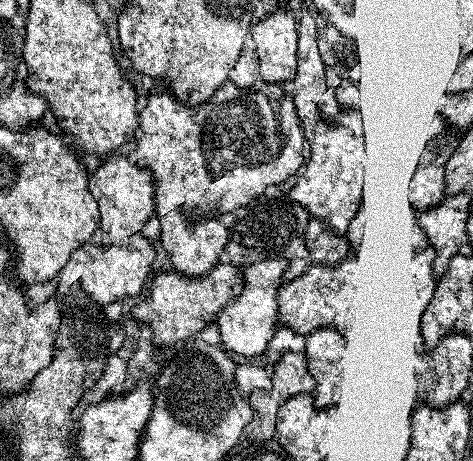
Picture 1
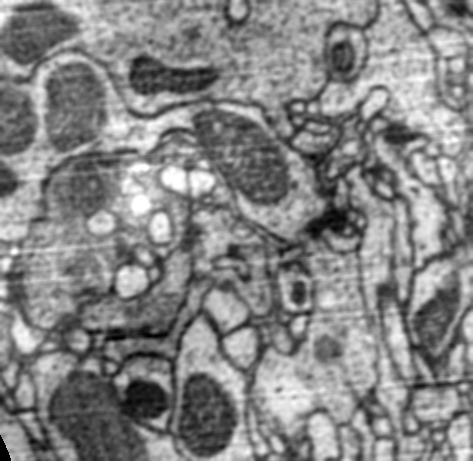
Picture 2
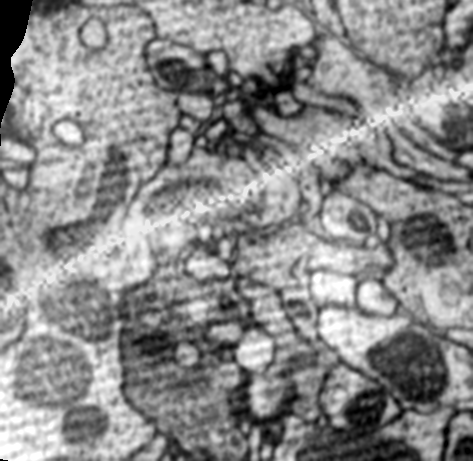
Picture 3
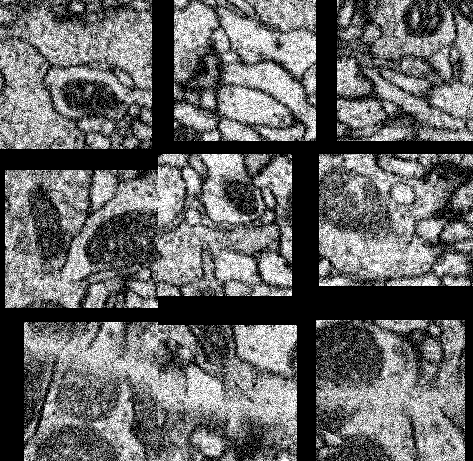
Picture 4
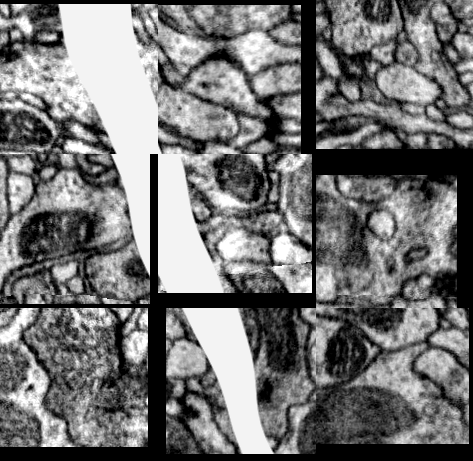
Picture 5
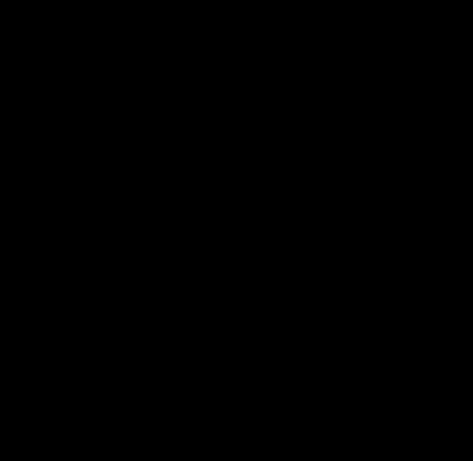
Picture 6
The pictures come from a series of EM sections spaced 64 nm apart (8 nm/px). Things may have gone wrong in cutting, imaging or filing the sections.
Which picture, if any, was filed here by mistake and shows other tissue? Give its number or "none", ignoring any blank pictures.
1

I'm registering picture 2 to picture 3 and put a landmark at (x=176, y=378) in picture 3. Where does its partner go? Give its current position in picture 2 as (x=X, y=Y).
(x=69, y=224)

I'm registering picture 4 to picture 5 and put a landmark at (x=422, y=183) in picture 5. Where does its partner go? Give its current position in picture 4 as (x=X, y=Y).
(x=452, y=166)

